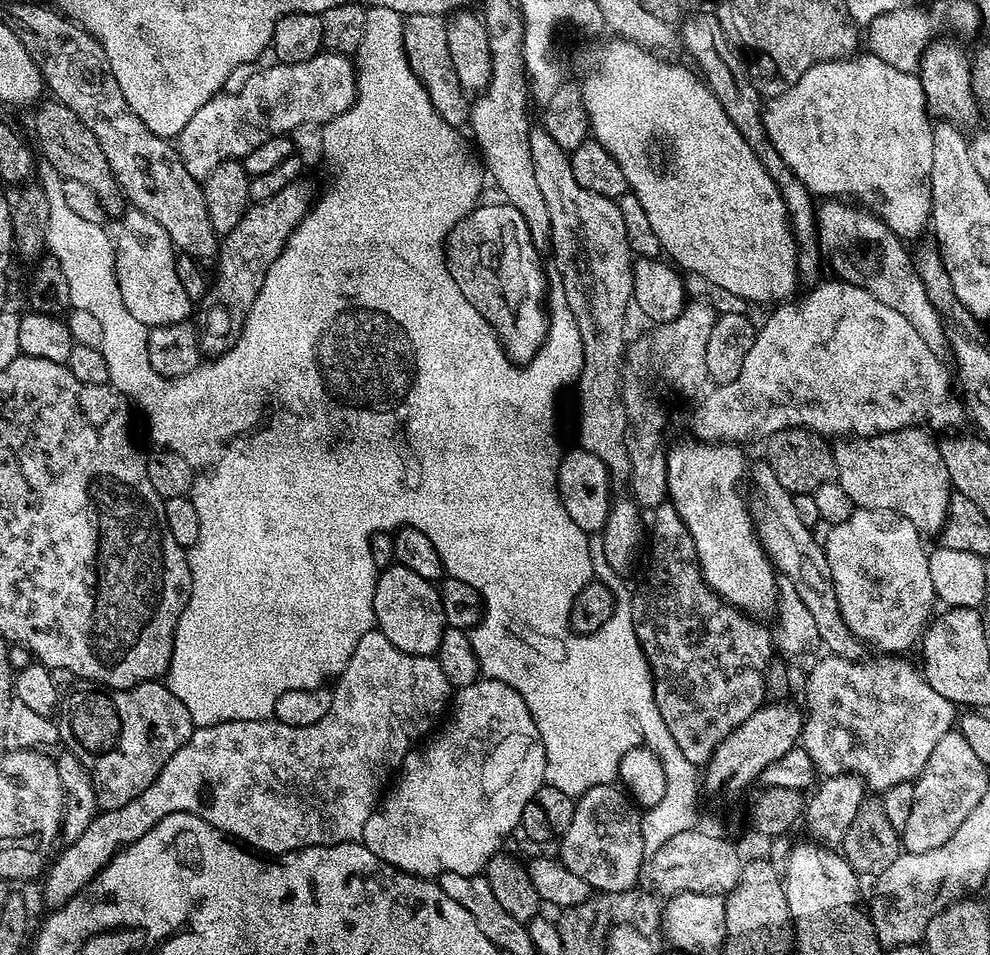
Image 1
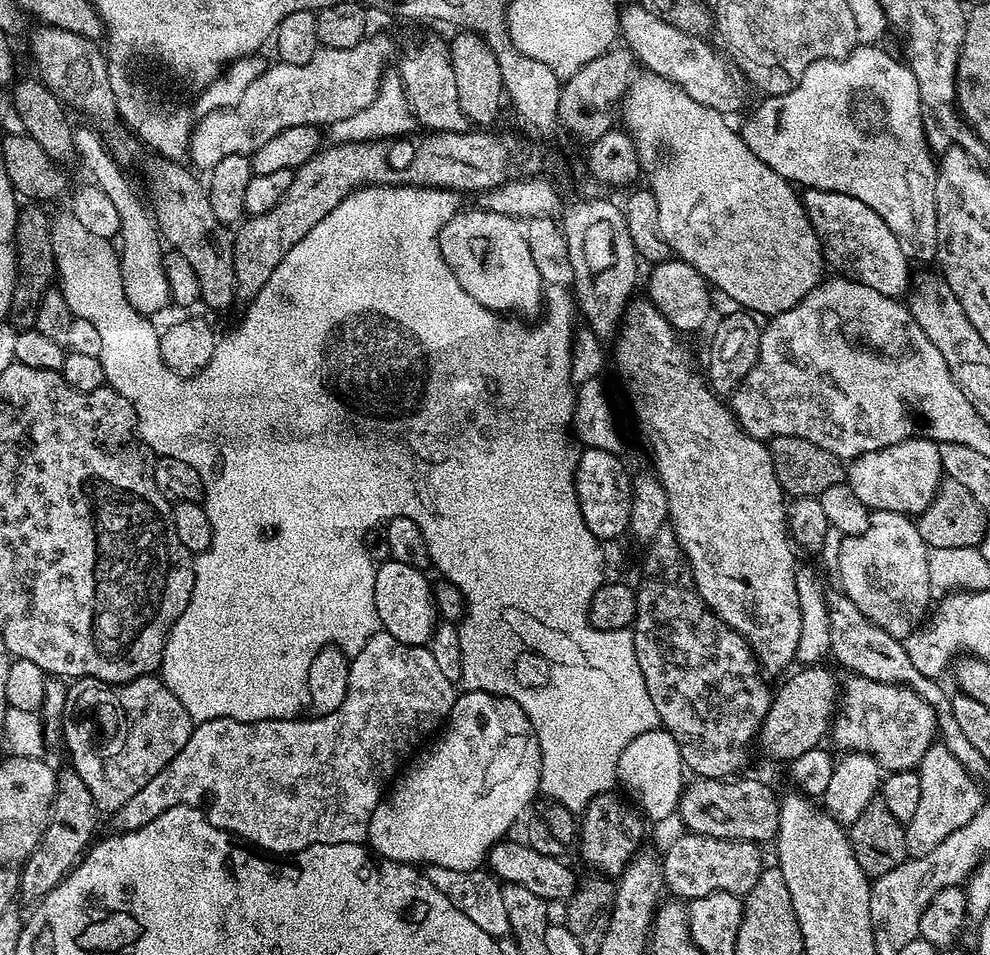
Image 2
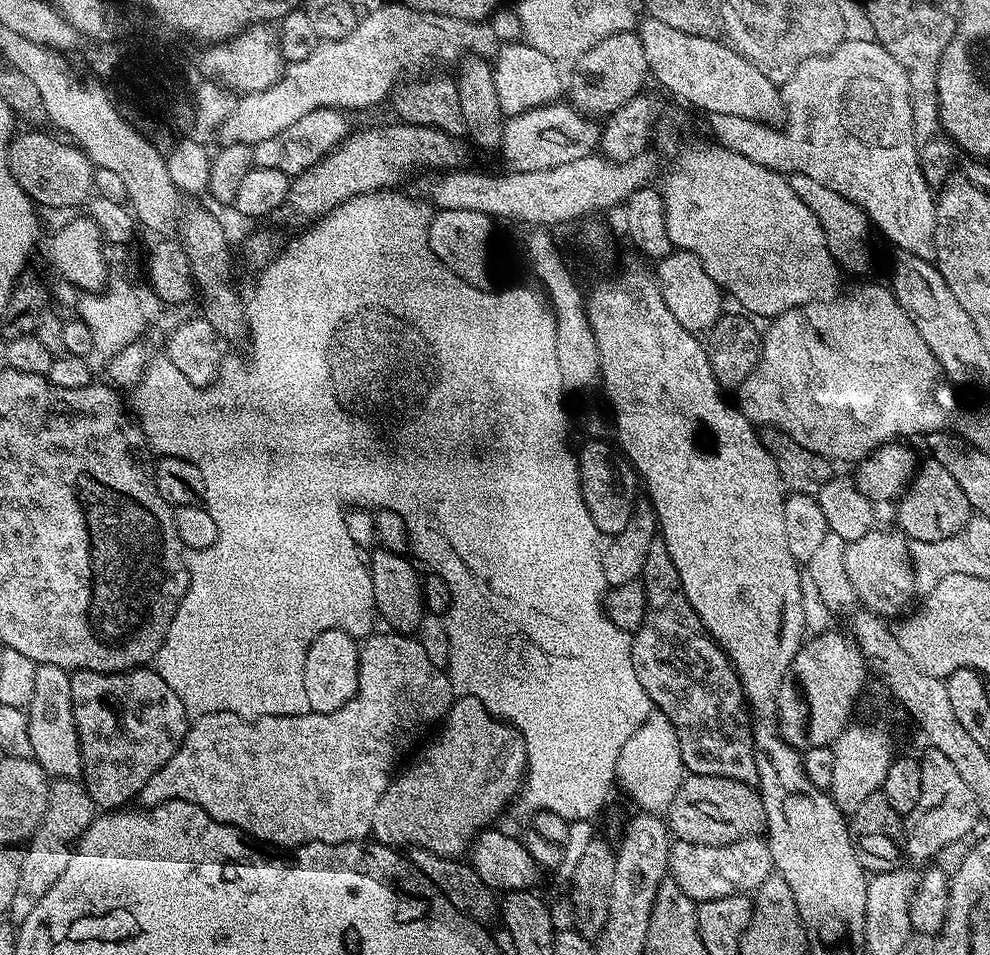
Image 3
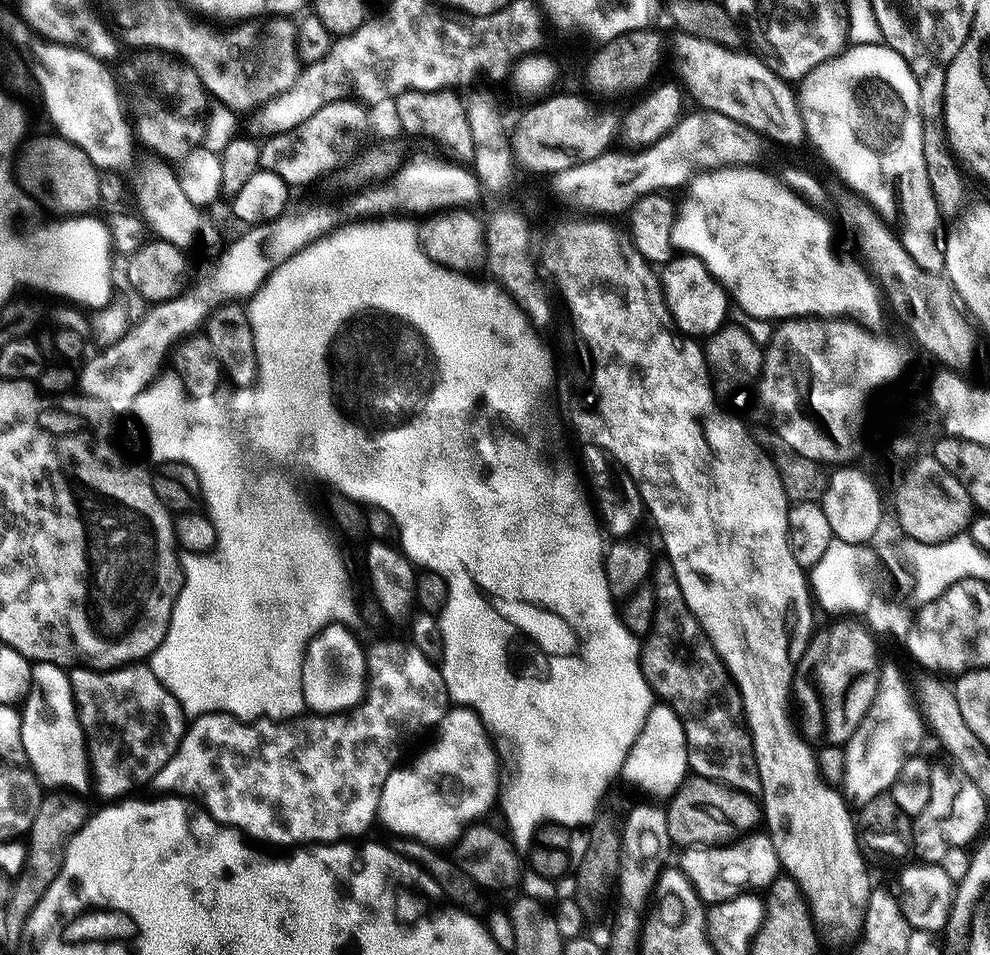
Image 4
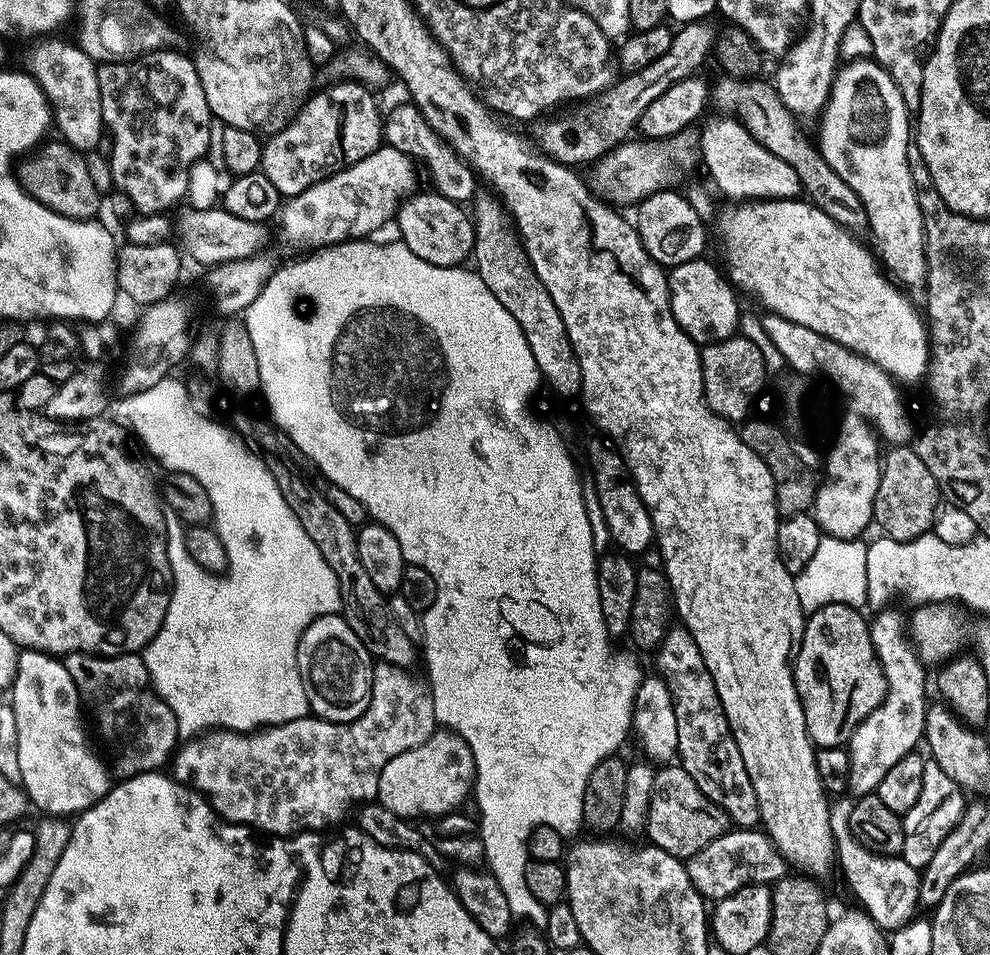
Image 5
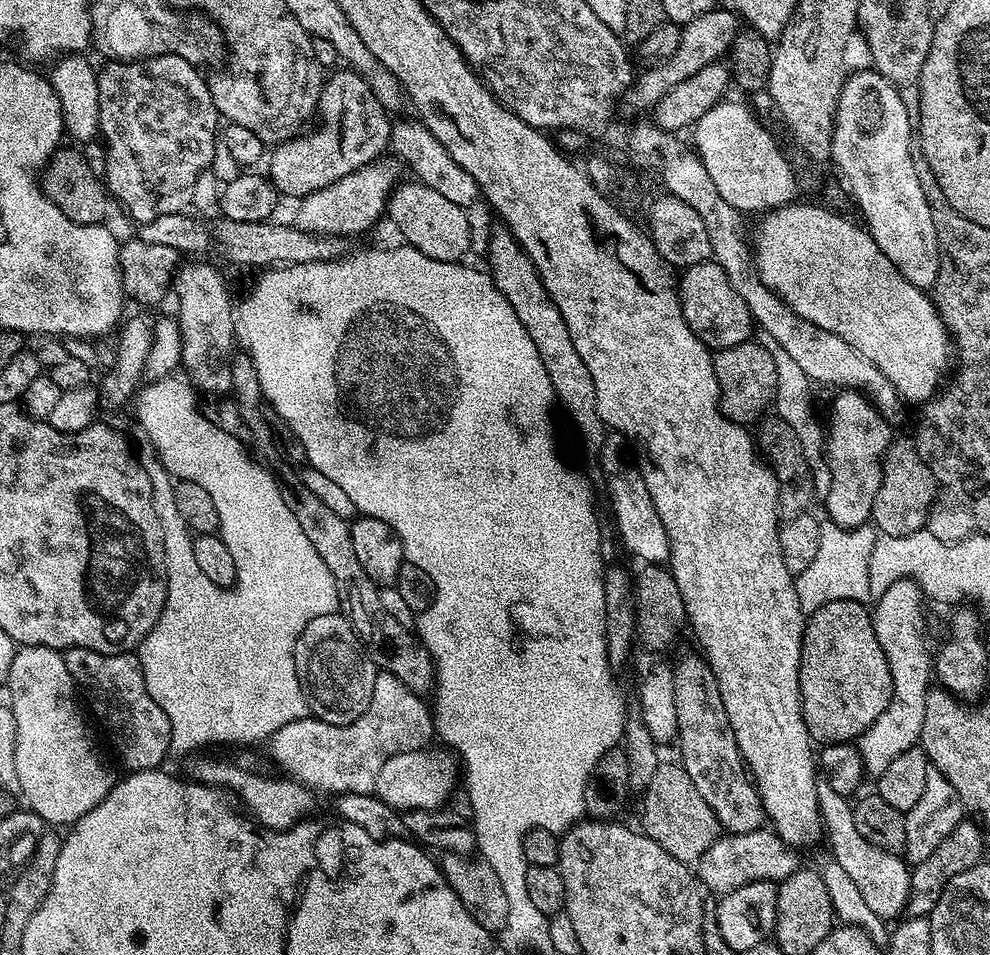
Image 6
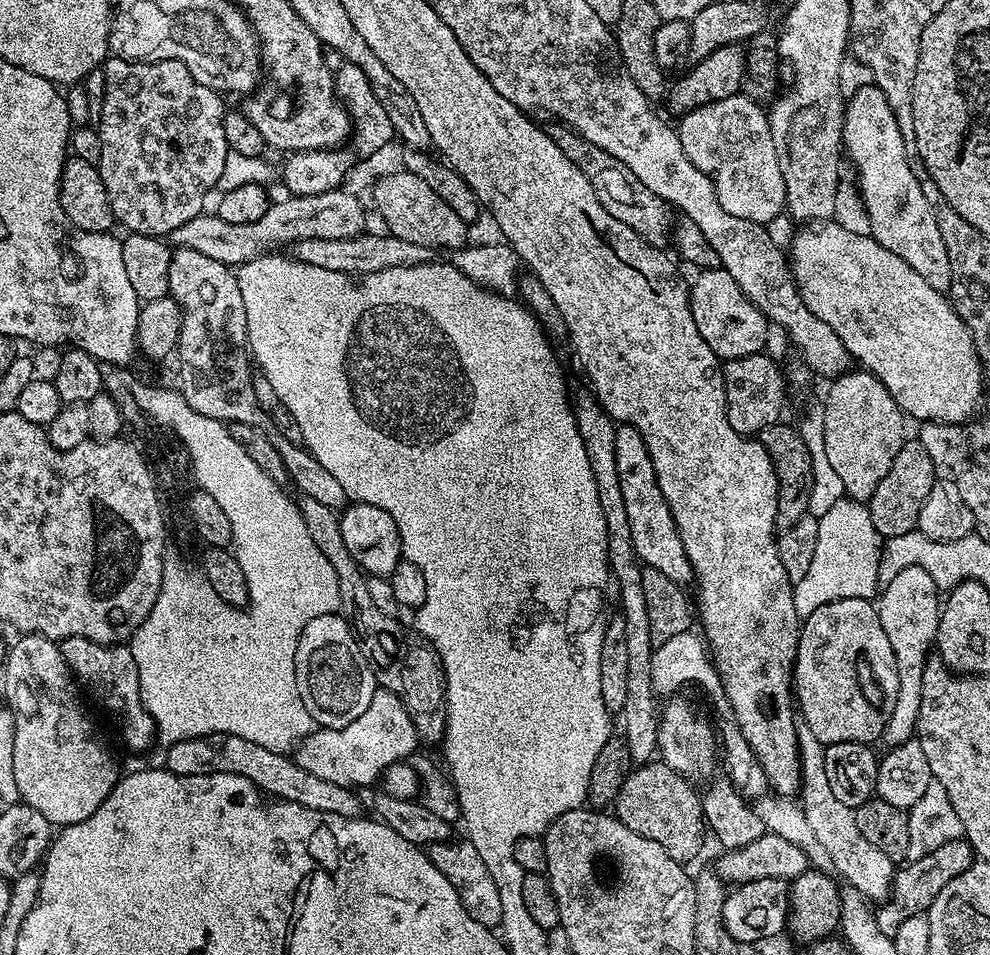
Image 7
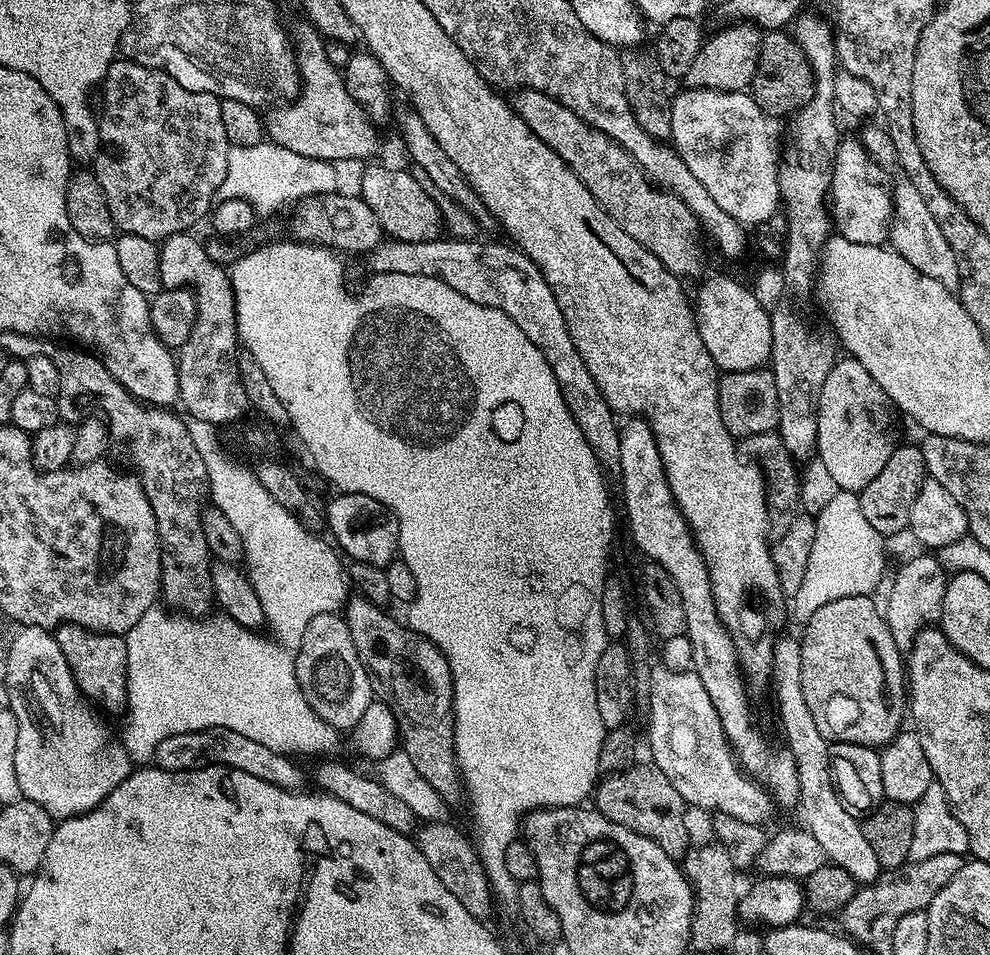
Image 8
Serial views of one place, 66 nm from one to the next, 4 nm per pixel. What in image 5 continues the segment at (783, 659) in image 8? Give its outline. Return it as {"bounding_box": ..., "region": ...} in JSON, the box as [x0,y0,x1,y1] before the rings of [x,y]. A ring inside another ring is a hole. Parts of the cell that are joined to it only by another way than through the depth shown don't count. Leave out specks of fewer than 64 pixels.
{"bounding_box":[831,805,922,930],"region":[[[831,805],[832,833],[836,838],[838,866],[844,870],[844,880],[852,887],[861,909],[876,923],[877,929],[895,930],[917,915],[916,895],[922,892],[922,876],[896,854],[881,854],[860,843],[848,825],[849,805]]]}

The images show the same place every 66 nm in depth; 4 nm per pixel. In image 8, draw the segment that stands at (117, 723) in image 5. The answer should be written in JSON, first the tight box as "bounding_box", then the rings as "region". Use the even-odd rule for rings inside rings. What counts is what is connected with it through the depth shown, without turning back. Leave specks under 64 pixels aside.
{"bounding_box":[54,624,127,712],"region":[[[61,624],[54,632],[62,655],[69,663],[73,678],[81,693],[97,709],[105,708],[116,712],[127,705],[127,662],[124,636],[115,636],[109,632],[92,632],[88,628],[79,628],[77,624]]]}

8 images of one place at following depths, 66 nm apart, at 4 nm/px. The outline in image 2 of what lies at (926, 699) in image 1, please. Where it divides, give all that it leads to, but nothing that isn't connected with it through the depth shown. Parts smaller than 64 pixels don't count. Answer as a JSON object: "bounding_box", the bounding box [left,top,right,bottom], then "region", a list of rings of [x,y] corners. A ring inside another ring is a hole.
{"bounding_box":[830,674,937,773],"region":[[[855,674],[845,686],[843,683],[830,724],[830,738],[841,751],[873,756],[887,773],[919,767],[937,732],[935,711],[908,685],[884,683]]]}

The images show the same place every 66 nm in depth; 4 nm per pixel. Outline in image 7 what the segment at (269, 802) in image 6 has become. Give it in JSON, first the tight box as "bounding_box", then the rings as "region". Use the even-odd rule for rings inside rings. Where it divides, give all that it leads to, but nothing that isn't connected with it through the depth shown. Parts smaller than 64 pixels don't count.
{"bounding_box":[294,687,417,790],"region":[[[377,687],[362,718],[354,718],[350,726],[313,730],[300,741],[294,759],[306,770],[310,770],[310,774],[326,778],[326,782],[334,782],[353,790],[364,790],[372,786],[375,780],[377,783],[391,764],[407,761],[417,751],[416,744],[416,727],[404,703],[393,692]]]}

